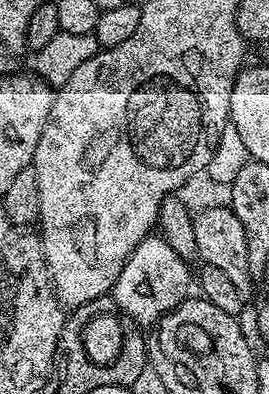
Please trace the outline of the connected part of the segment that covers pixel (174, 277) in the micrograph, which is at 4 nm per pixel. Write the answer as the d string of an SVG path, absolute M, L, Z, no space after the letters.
M152 235L145 238L144 241L141 242L140 245L138 245L138 247L129 255L129 259L125 263L125 267L121 271L121 275L117 275L117 279L115 280L113 296L115 302L117 303L117 307L119 308L119 313L122 314L122 316L127 316L127 319L130 319L132 322L134 322L134 324L140 327L154 326L156 322L160 321L164 315L177 308L177 306L181 304L182 301L187 300L193 289L193 269L191 273L191 268L192 266L188 264L188 262L181 259L181 255L177 255L177 251L173 251L173 247L169 247L169 243L163 238L163 236Z

